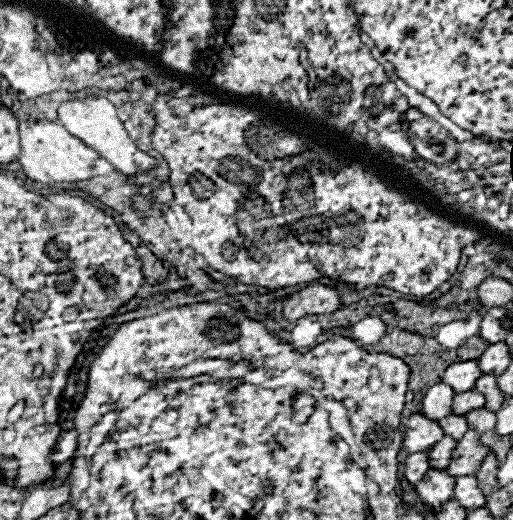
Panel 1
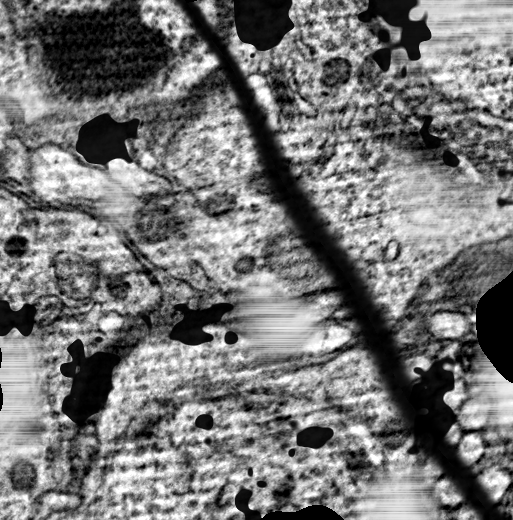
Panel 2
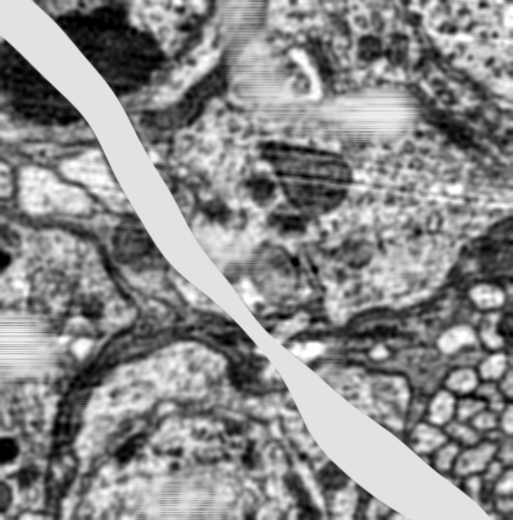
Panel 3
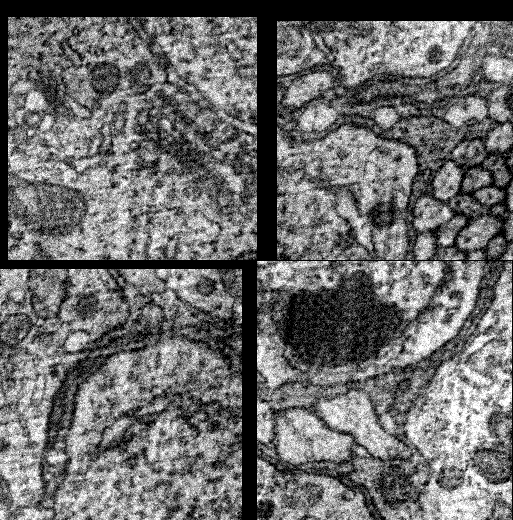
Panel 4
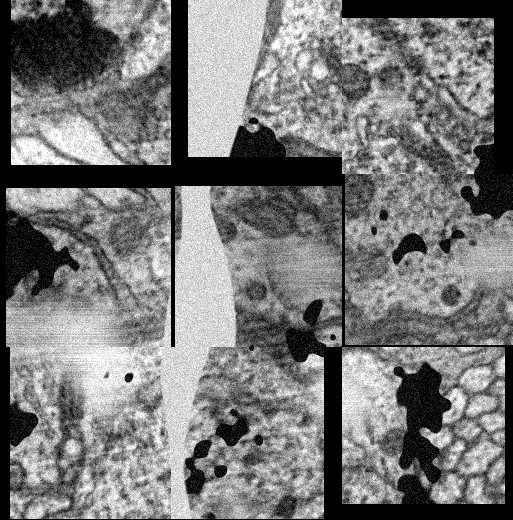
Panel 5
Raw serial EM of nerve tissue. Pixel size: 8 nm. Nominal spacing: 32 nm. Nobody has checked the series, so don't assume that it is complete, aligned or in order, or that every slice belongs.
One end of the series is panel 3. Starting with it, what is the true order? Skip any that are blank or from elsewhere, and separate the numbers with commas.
3, 2, 4, 5, 1

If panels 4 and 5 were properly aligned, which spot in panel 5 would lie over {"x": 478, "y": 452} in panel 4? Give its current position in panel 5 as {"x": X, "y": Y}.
{"x": 251, "y": 207}

